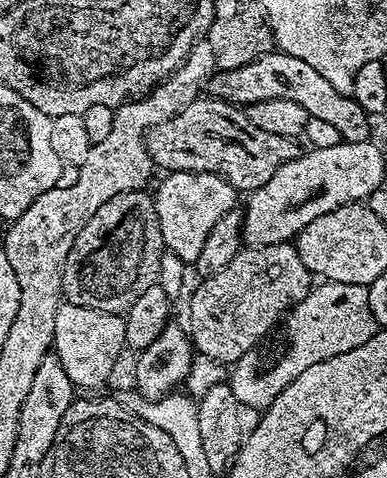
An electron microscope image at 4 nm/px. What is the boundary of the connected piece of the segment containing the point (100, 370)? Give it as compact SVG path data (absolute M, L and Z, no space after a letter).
M61 302L54 319L53 350L62 361L66 375L75 388L92 389L104 384L110 377L120 353L125 349L125 321L121 314L106 313L86 306Z

